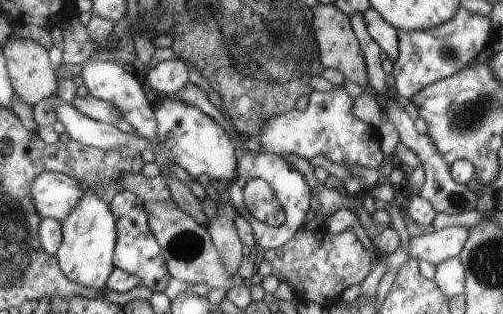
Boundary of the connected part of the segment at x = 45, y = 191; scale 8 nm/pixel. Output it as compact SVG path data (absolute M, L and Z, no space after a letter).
M43 172L33 180L31 192L43 220L51 218L62 222L80 202L84 191L72 176Z

